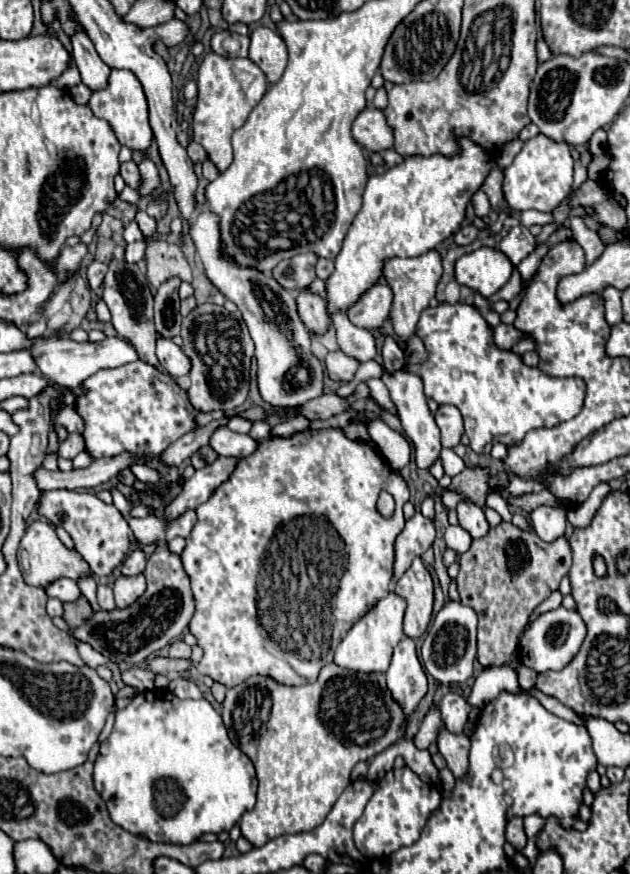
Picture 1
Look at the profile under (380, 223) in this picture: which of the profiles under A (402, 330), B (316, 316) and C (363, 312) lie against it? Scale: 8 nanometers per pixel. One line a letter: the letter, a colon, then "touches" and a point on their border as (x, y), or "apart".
A: touches (405, 256)
B: touches (326, 309)
C: touches (360, 295)

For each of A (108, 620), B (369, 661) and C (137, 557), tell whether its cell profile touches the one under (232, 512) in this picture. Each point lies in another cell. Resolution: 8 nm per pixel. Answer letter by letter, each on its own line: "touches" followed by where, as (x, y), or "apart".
A: touches (190, 588)
B: touches (355, 623)
C: apart

